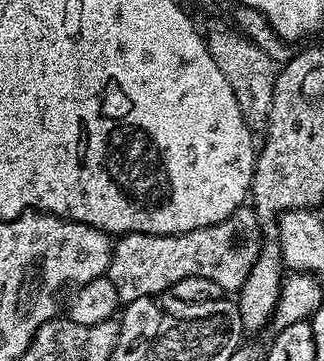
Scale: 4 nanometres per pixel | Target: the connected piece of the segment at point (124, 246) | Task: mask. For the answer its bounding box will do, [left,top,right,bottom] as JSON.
[108,205,264,304]

